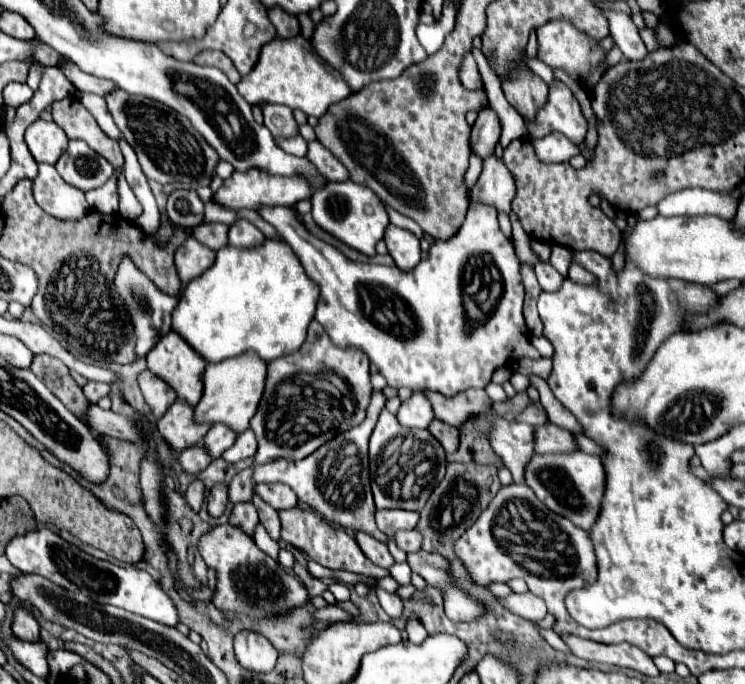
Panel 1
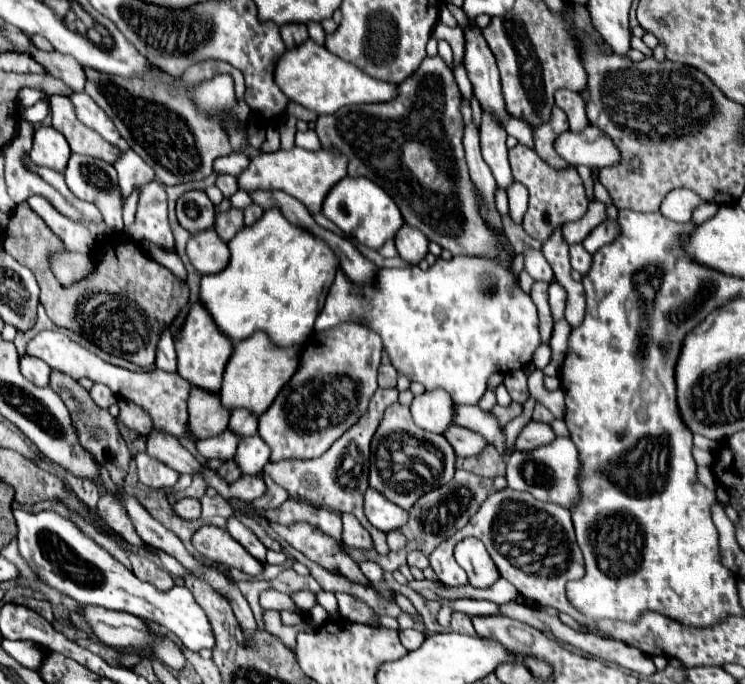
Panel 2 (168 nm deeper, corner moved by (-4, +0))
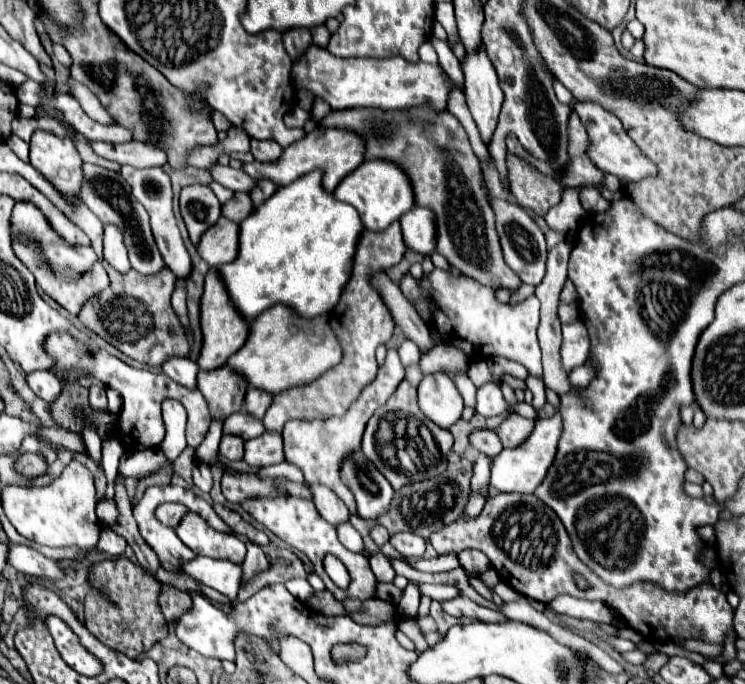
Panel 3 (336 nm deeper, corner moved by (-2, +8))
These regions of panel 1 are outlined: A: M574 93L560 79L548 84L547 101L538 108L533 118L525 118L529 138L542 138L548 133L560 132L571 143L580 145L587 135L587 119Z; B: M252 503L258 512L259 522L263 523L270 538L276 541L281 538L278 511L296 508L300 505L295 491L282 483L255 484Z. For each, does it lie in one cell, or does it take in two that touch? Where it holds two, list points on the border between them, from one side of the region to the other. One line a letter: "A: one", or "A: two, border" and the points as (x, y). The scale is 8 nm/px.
A: one
B: two, border (254, 488), (265, 500), (277, 511)

